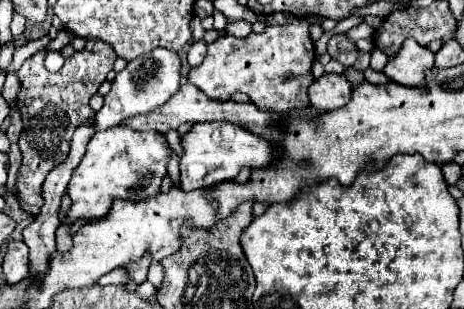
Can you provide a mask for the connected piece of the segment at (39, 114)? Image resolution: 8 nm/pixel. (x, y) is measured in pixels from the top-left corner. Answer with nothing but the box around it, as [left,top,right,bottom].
[17,45,117,217]

